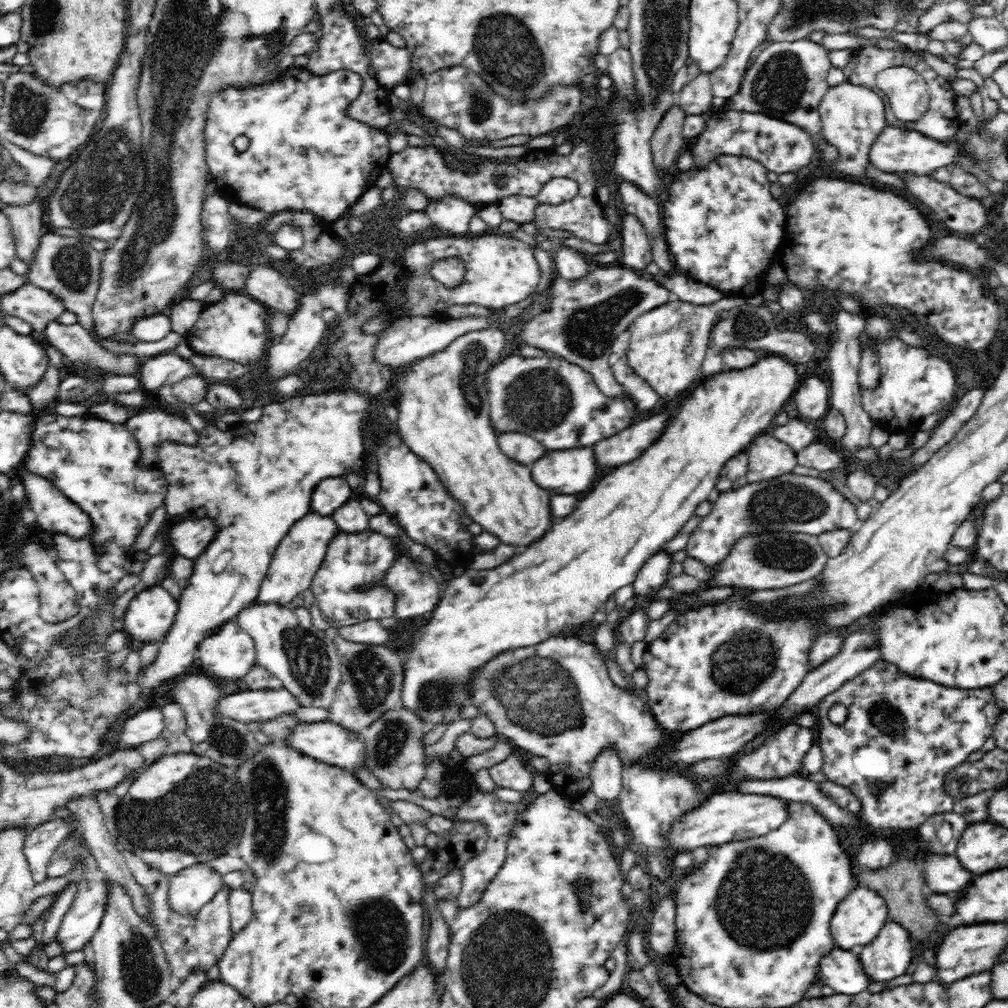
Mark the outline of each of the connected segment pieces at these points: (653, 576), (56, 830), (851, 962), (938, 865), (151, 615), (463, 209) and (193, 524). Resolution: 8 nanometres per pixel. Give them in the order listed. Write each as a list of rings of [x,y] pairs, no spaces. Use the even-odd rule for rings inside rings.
[[[663,549],[654,554],[638,572],[637,579],[633,582],[635,596],[653,598],[662,585],[670,579],[668,574],[672,564],[672,555]]]
[[[76,818],[72,823],[53,819],[27,832],[23,838],[22,852],[28,861],[32,878],[38,884],[45,881],[51,856],[61,844],[61,840],[68,831],[76,831],[77,828]]]
[[[836,946],[825,960],[822,960],[820,984],[828,985],[836,993],[857,995],[866,992],[873,980],[862,968],[859,952],[856,949],[844,949]]]
[[[932,853],[920,864],[932,893],[957,894],[966,890],[976,877],[955,855]]]
[[[157,583],[129,602],[121,626],[138,641],[161,642],[174,624],[178,608],[178,599]]]
[[[450,199],[428,204],[425,212],[447,237],[461,238],[470,236],[470,220],[478,210],[461,199]]]
[[[213,517],[194,518],[178,523],[168,532],[168,547],[182,556],[195,560],[216,538],[220,525]]]

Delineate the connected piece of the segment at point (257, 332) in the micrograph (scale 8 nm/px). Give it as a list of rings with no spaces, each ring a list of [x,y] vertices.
[[[225,291],[220,302],[205,303],[198,320],[184,335],[185,342],[196,355],[225,358],[240,364],[264,361],[273,337],[269,328],[271,315],[272,311],[266,312],[264,304],[248,294]]]

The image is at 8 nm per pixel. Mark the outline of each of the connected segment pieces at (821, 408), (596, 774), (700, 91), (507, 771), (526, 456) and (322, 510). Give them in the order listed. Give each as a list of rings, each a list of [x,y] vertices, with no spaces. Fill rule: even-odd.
[[[806,378],[802,386],[794,392],[797,411],[802,419],[820,422],[826,418],[830,406],[829,383],[816,378]]]
[[[613,751],[604,752],[594,763],[590,790],[600,800],[620,798],[623,788],[622,765]]]
[[[702,72],[696,80],[688,82],[680,90],[676,102],[686,111],[686,114],[701,115],[706,114],[713,107],[714,97],[709,75]]]
[[[510,754],[504,762],[491,766],[489,773],[502,788],[525,792],[532,786],[533,773],[528,771],[527,766],[514,754]]]
[[[502,432],[498,436],[498,444],[506,455],[525,466],[531,466],[548,454],[542,442],[522,433]]]
[[[326,478],[322,480],[311,494],[310,511],[322,516],[331,516],[335,508],[348,502],[352,496],[352,488],[344,478]]]

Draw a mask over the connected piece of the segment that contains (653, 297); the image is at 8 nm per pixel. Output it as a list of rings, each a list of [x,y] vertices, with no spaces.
[[[590,262],[591,274],[582,280],[563,280],[554,274],[551,286],[551,309],[531,318],[520,340],[538,353],[555,354],[591,374],[596,386],[607,399],[625,396],[624,389],[614,380],[608,366],[612,342],[641,314],[668,302],[673,297],[668,289],[646,274],[638,274],[624,266],[605,266]]]

